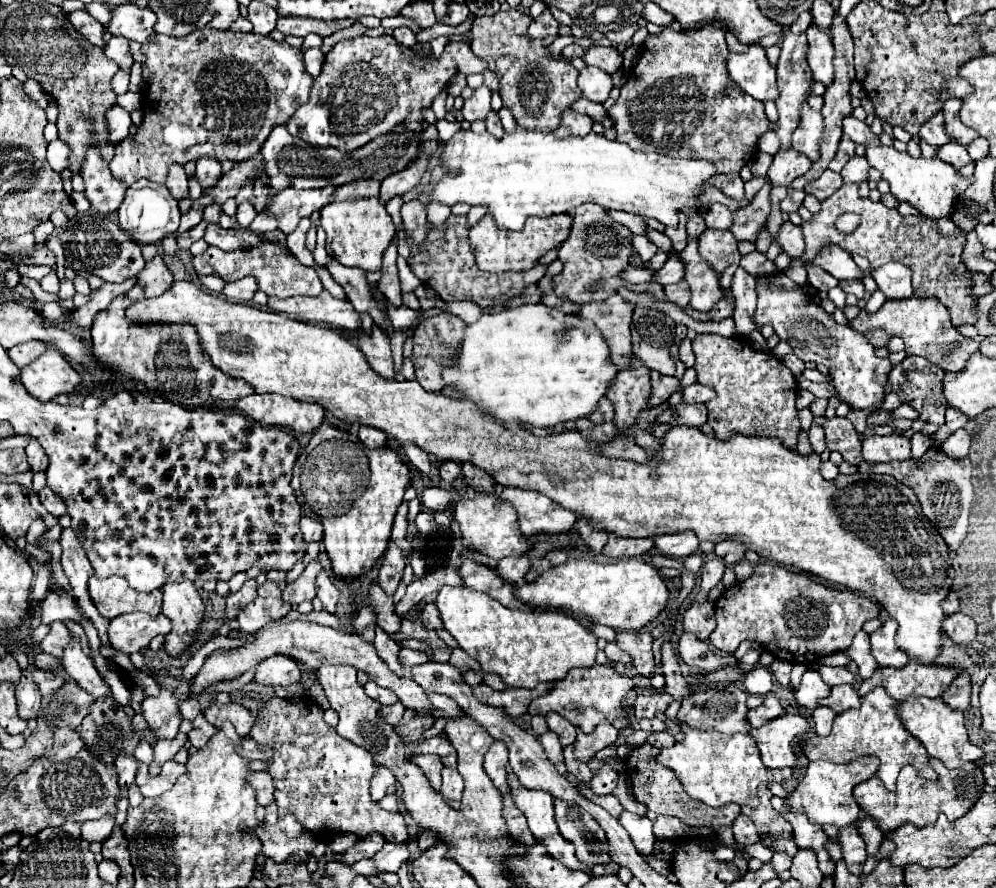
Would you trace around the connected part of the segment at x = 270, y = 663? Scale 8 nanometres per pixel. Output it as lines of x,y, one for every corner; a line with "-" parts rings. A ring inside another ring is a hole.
270,656
258,662
252,682
262,684
262,686
288,686
288,684
298,682
300,674
302,670
292,658

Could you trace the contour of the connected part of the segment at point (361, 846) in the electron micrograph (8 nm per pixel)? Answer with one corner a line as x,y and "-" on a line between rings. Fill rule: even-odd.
370,834
366,838
360,838
350,850
346,850
340,858
340,862
346,862
346,864
354,864
362,858
372,858
376,852
380,852
384,846
384,838
380,834

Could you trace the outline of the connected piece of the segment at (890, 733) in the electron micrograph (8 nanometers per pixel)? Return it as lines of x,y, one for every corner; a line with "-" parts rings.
882,686
874,688
870,694
866,694
862,698
860,708
850,708
850,710
844,710
842,714
836,716
834,728
828,736
812,736
802,744
806,758
808,760
830,760
830,762
850,762
858,756
872,754
880,760
880,768
876,772
876,778
880,778
888,790
894,788
896,776
906,764
916,766
922,778
936,780
936,772
928,764
926,748
916,738
906,734
902,722
898,722
896,704
898,702
894,698
890,698

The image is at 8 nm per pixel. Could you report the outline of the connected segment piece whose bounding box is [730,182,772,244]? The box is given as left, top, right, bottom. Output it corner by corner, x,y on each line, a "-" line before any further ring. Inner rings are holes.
766,182
762,186
762,190
754,196
754,200
750,202
748,208
742,208
742,210
736,210
734,212
734,224
732,224
732,232
736,236
736,240
746,240
746,242
752,242
756,240
756,234
762,230
768,214
770,214
770,182

